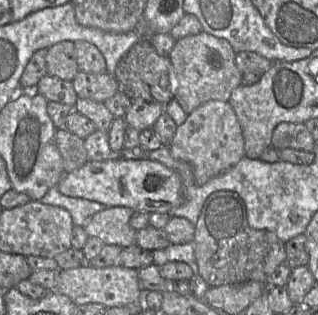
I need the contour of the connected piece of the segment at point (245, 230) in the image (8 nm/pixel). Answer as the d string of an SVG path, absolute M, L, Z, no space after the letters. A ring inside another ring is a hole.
M216 191L204 202L195 225L194 252L202 279L210 287L248 281L268 283L276 268L286 262L286 243L271 231L249 226L243 199L233 191Z

